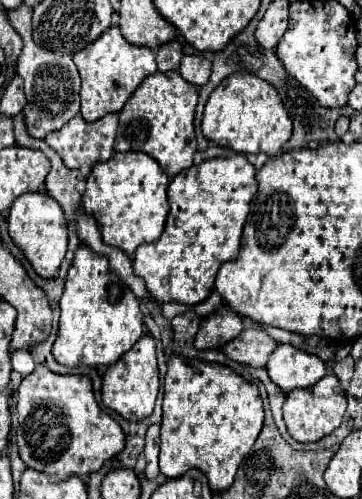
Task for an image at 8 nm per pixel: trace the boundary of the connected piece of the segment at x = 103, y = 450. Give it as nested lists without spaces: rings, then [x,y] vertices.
[[[36,365],[36,369],[26,375],[18,387],[18,423],[16,443],[26,467],[60,475],[64,479],[70,475],[90,475],[124,449],[124,433],[120,425],[98,407],[90,379],[86,375],[58,375],[46,365]]]

